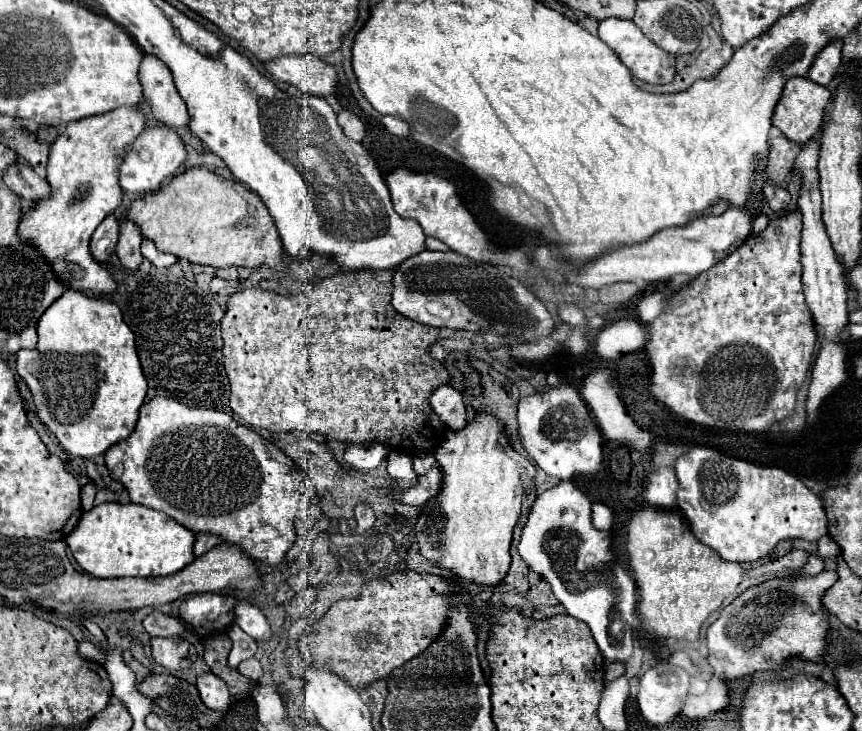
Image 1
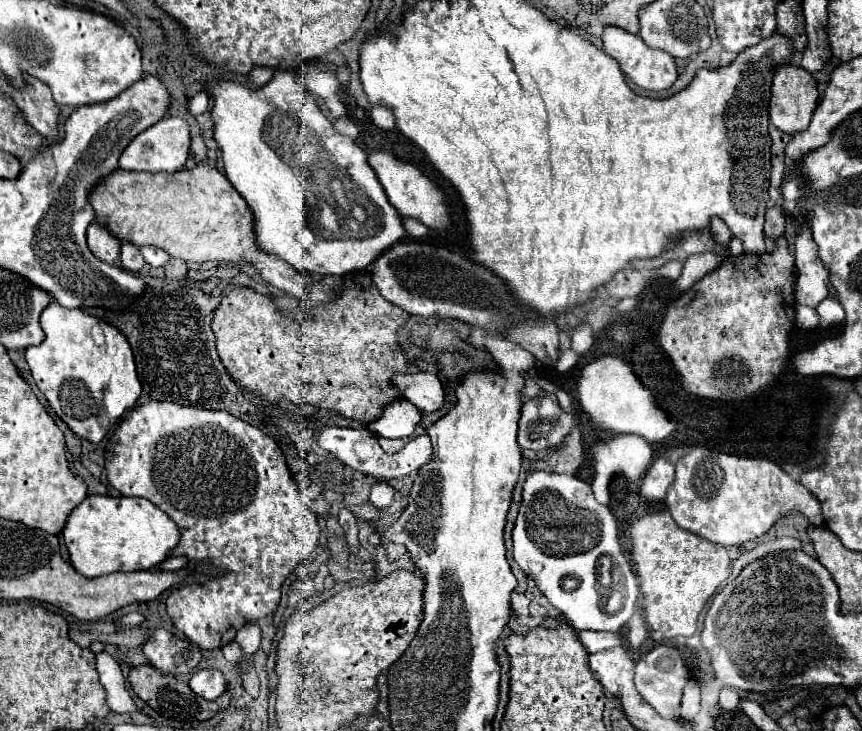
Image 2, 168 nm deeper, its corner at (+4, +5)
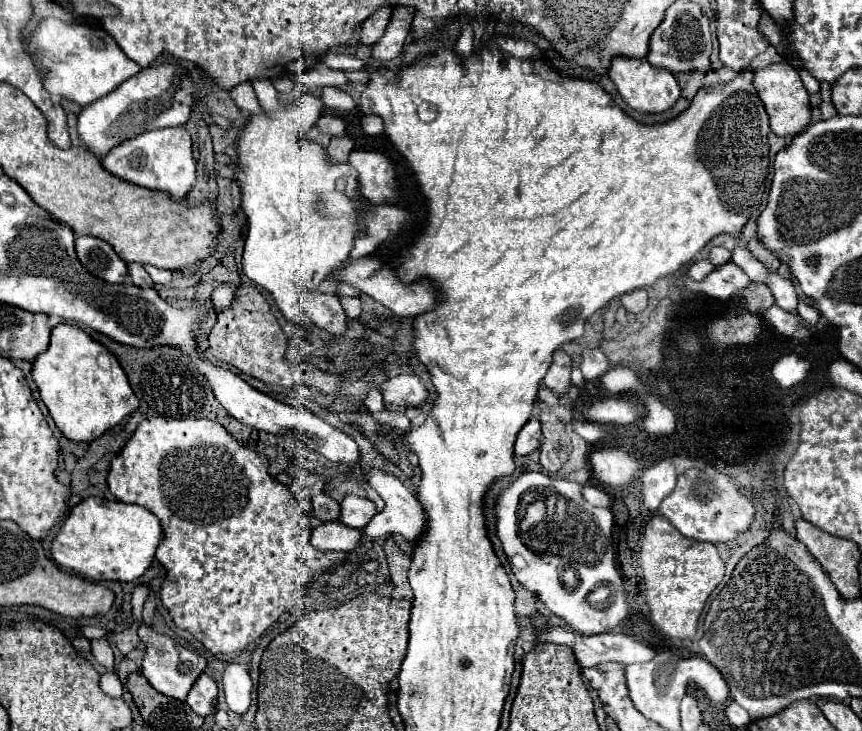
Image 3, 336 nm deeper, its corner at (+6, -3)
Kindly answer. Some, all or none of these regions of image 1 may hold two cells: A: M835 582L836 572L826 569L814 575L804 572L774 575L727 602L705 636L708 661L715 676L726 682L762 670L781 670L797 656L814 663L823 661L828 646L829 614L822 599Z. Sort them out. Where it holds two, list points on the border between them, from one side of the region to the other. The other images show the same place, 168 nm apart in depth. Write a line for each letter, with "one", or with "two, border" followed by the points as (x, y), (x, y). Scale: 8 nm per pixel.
A: one

